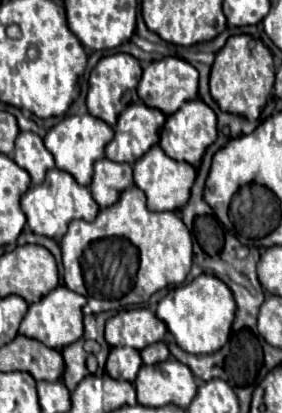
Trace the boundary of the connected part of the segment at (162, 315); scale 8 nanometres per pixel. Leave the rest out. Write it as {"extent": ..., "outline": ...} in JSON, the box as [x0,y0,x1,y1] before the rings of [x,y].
{"extent":[157,274,235,354],"outline":[[[201,274],[193,282],[177,286],[157,306],[157,318],[173,334],[175,342],[189,354],[213,354],[229,340],[231,324],[235,320],[235,300],[225,282],[213,274]]]}

